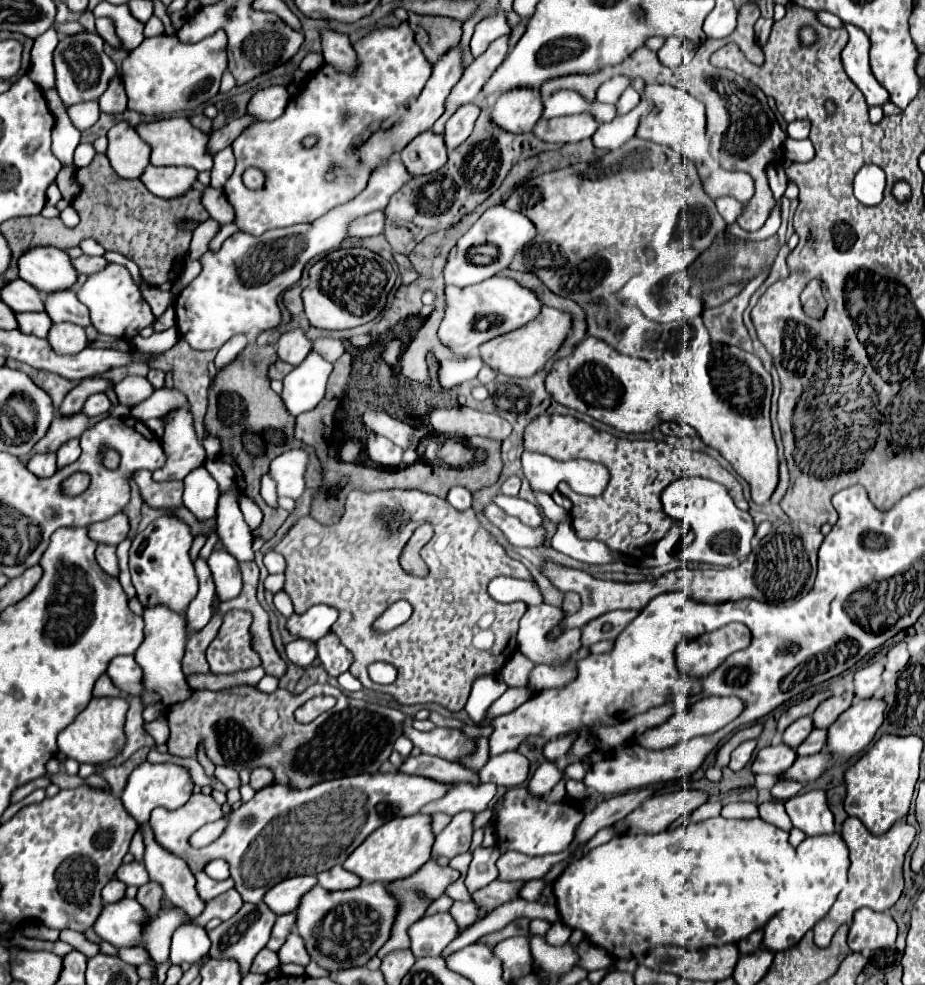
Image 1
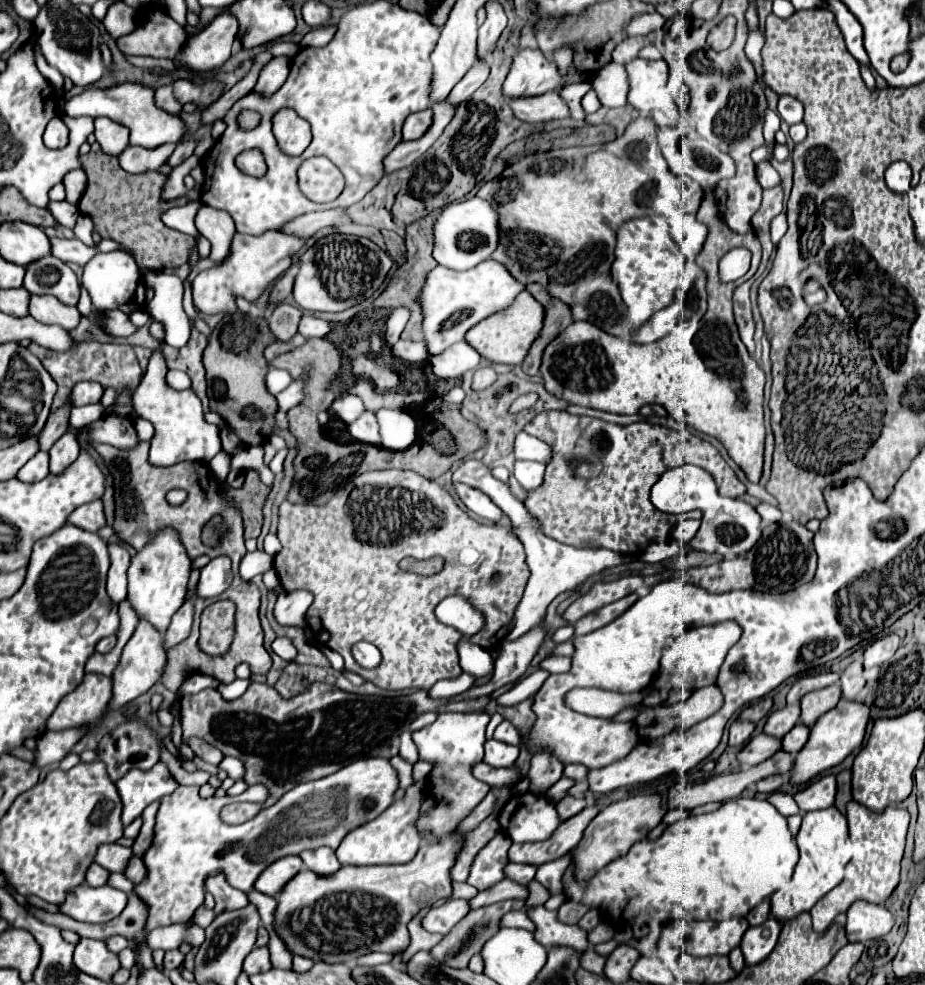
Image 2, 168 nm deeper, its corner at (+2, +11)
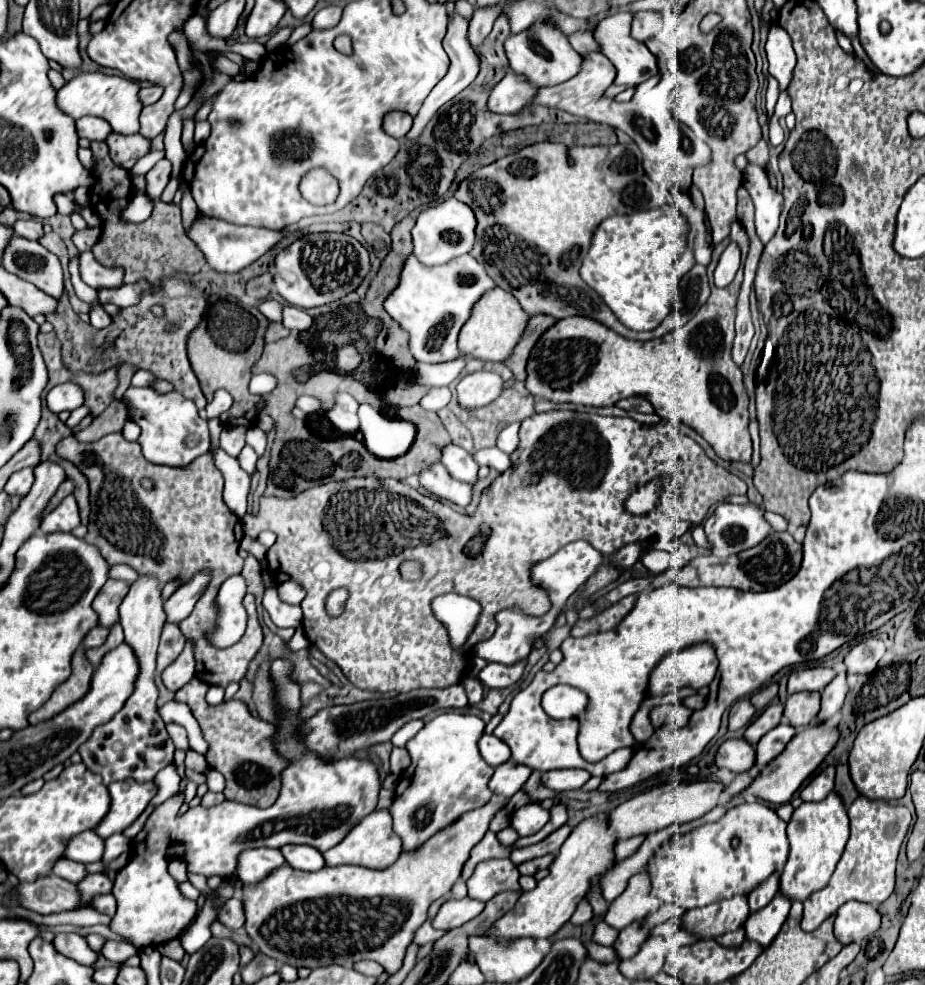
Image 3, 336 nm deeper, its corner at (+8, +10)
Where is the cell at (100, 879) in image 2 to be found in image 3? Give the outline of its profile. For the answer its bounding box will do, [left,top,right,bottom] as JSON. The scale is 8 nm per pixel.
[52,859,88,885]

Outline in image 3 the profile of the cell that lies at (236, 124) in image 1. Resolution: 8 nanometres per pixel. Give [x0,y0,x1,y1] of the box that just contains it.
[146,159,172,199]

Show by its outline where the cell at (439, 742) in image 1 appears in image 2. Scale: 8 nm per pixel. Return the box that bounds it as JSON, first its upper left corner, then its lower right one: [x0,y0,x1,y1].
[412,712,490,838]

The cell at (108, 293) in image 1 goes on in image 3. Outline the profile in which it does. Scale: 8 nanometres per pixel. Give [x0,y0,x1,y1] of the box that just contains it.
[80,251,124,289]

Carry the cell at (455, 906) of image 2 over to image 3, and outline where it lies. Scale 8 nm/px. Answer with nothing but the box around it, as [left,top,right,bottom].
[432,897,484,929]

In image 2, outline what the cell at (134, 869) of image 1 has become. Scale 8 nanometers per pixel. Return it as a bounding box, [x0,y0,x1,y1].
[94,844,132,872]

